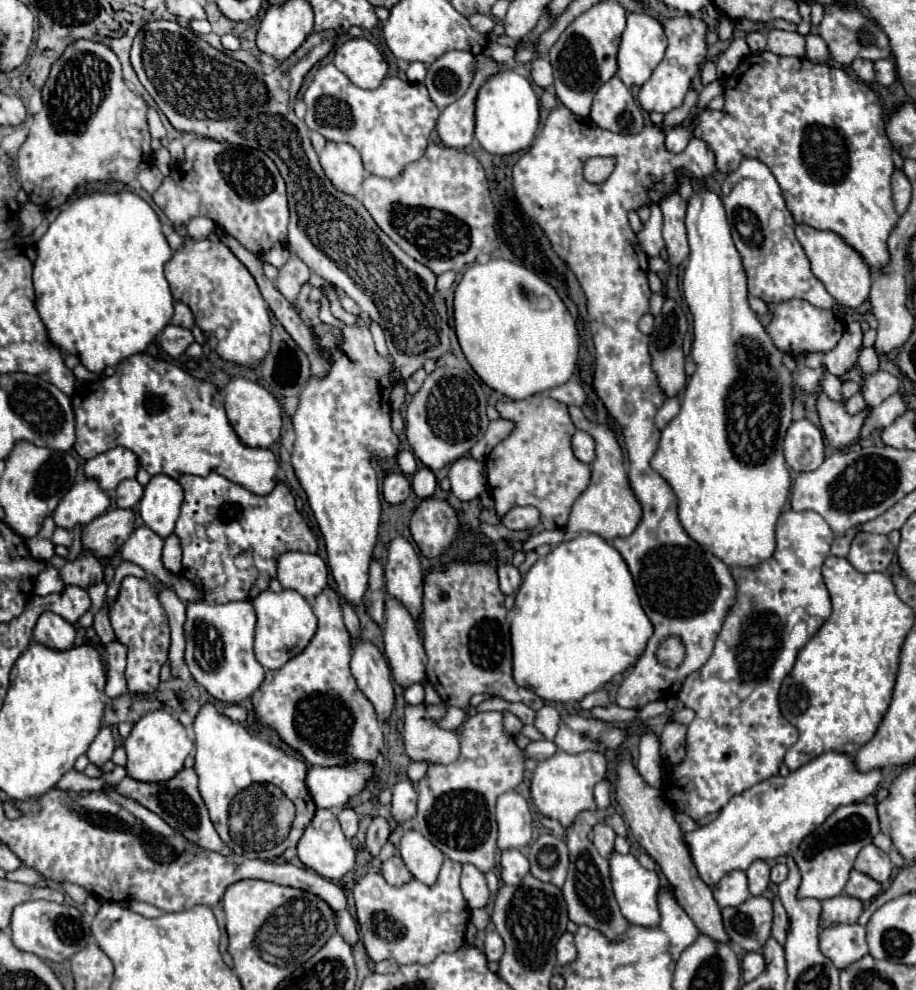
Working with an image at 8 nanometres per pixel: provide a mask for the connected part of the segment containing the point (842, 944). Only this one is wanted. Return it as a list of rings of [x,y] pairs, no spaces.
[[[832,923],[820,933],[820,951],[838,967],[844,969],[868,953],[864,927],[858,923]]]

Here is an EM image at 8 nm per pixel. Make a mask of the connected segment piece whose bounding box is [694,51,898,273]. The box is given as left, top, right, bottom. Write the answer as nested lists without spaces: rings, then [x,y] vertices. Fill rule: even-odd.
[[[764,51],[750,55],[744,63],[748,65],[746,71],[740,67],[734,75],[724,79],[724,109],[702,111],[698,117],[698,127],[694,129],[694,137],[704,139],[714,149],[716,167],[724,175],[732,173],[732,169],[738,169],[744,157],[760,159],[764,165],[768,165],[782,187],[786,207],[798,225],[804,223],[814,229],[834,231],[864,257],[864,263],[872,269],[872,273],[886,269],[890,263],[886,241],[898,223],[898,215],[894,211],[890,189],[890,179],[894,173],[892,149],[884,135],[884,111],[878,105],[874,91],[866,83],[852,79],[844,69],[830,67],[826,63],[812,63],[806,57],[780,57]],[[832,129],[838,129],[846,137],[846,147],[844,141],[832,133]]]

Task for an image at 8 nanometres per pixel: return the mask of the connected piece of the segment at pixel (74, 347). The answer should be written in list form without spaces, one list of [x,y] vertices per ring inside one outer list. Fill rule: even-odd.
[[[122,191],[118,195],[98,193],[98,195],[74,197],[70,201],[70,207],[66,211],[62,211],[56,217],[56,221],[50,223],[46,235],[36,243],[36,251],[38,251],[38,257],[34,261],[32,283],[34,283],[34,293],[36,293],[36,311],[40,313],[40,319],[44,321],[44,327],[46,327],[46,333],[48,333],[48,341],[50,341],[50,345],[56,345],[56,349],[60,349],[60,353],[76,355],[86,369],[90,369],[94,373],[102,373],[106,367],[116,367],[120,361],[124,361],[124,359],[128,359],[128,357],[132,357],[136,353],[144,353],[146,347],[150,345],[150,341],[158,333],[162,333],[162,329],[170,323],[170,317],[172,317],[174,309],[172,309],[172,293],[170,293],[168,281],[164,277],[164,265],[172,257],[172,251],[170,251],[170,247],[166,243],[166,237],[160,231],[160,221],[156,217],[156,213],[136,193]]]

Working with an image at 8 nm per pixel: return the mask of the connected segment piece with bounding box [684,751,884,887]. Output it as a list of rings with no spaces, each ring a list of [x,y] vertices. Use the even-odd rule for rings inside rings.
[[[826,751],[800,769],[790,771],[788,777],[774,775],[756,783],[752,789],[732,797],[716,821],[684,833],[700,877],[712,887],[724,873],[734,869],[746,871],[752,861],[768,861],[796,851],[800,841],[816,831],[834,809],[872,795],[882,777],[882,769],[870,769],[868,773],[856,769],[854,757],[848,753]]]

